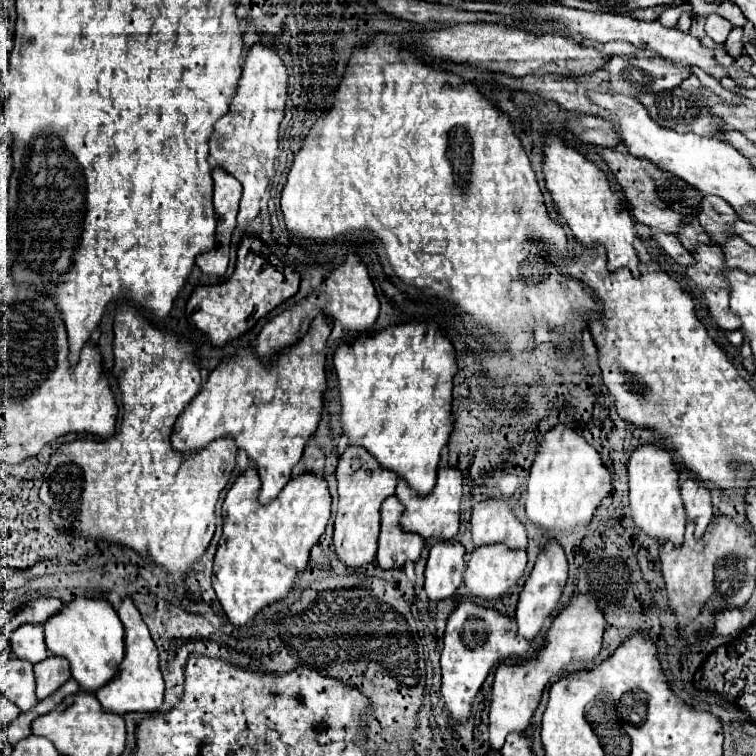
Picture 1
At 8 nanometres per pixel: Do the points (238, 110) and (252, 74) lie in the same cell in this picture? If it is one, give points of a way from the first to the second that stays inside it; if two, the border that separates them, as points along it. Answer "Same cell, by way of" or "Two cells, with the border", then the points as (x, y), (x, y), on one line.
Same cell, by way of (243, 93)

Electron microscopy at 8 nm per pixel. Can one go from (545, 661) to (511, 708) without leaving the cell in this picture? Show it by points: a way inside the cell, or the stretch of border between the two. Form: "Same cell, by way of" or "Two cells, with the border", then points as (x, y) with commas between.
Same cell, by way of (528, 687)

